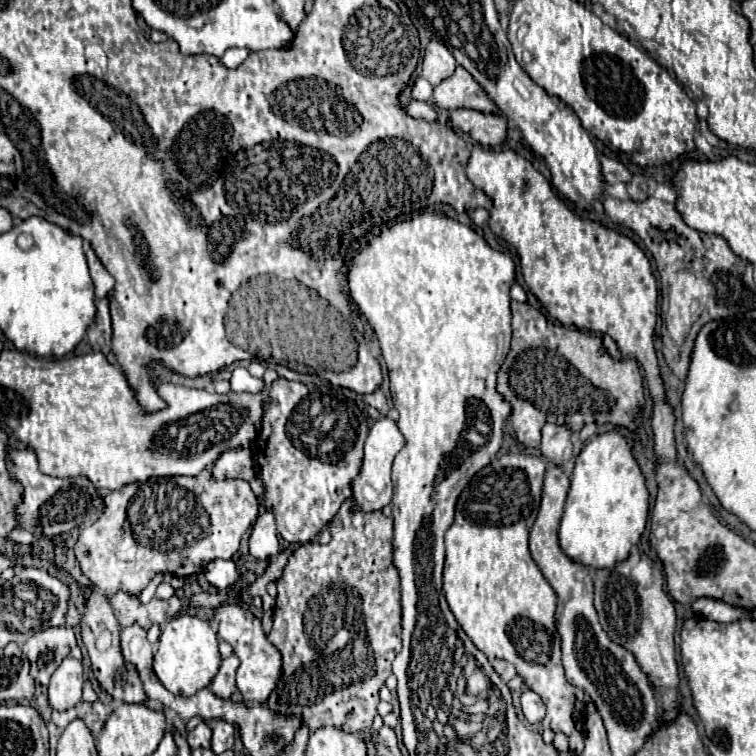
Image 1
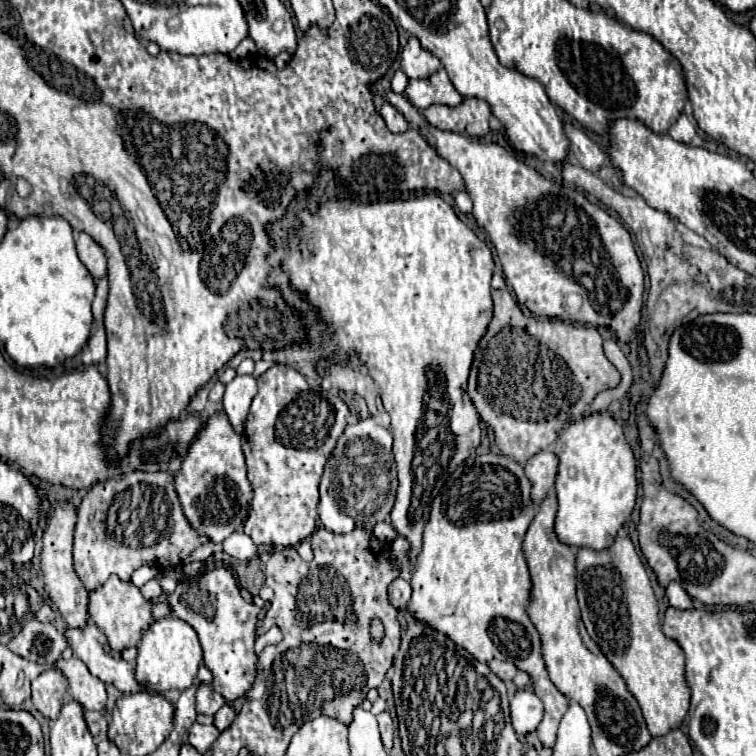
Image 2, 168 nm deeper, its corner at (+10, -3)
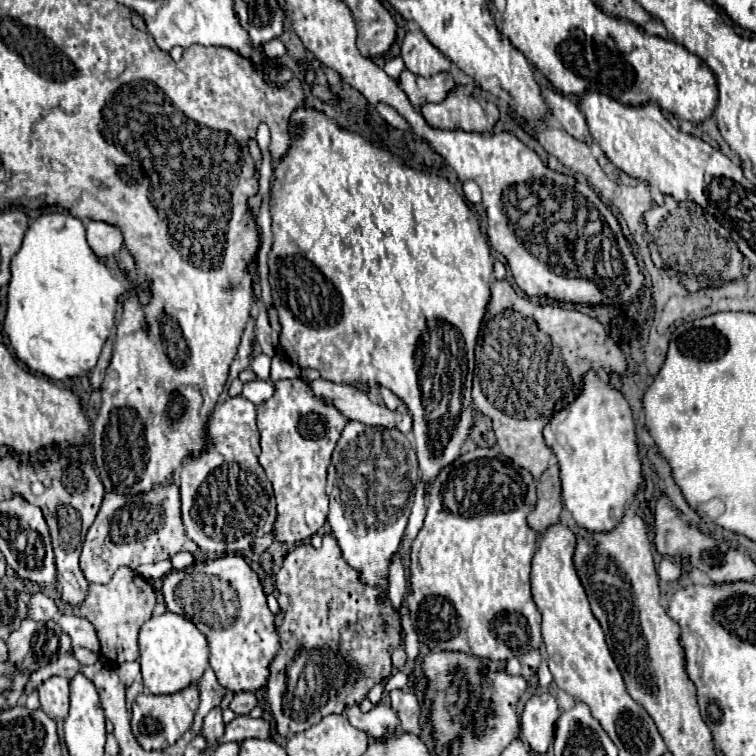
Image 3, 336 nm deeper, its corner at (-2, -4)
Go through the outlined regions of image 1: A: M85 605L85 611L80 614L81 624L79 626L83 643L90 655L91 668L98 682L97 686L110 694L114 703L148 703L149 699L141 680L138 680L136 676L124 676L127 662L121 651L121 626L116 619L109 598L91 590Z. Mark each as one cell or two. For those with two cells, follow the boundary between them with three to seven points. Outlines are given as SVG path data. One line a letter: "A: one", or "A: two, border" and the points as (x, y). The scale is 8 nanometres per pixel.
A: one

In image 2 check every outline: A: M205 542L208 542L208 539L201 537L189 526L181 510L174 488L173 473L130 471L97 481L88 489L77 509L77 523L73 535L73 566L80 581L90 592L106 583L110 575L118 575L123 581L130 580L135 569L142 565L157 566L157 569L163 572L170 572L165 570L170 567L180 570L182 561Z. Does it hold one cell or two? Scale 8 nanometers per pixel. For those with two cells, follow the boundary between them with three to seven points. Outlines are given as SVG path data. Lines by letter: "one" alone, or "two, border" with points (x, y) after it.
A: one

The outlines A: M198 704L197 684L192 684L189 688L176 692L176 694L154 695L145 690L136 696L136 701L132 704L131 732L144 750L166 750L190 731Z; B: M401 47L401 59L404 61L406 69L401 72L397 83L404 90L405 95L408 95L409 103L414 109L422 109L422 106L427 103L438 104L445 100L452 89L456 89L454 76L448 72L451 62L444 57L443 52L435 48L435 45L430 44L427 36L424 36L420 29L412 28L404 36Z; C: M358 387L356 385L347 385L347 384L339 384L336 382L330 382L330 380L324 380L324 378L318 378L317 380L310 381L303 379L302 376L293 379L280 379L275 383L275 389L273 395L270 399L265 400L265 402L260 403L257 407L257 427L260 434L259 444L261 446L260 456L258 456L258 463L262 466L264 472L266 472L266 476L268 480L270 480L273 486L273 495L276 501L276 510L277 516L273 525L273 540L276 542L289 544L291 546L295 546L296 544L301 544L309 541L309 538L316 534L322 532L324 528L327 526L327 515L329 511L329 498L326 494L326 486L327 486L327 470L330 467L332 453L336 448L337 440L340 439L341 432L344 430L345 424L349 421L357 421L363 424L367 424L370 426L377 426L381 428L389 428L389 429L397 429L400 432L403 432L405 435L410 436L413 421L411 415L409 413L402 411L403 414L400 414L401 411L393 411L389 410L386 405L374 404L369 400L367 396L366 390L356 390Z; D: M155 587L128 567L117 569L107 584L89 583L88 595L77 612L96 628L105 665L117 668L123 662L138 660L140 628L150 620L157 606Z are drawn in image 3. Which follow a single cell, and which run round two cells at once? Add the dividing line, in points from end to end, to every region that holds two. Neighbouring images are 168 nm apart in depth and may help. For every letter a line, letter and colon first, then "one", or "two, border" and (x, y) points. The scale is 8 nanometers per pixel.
A: one
B: two, border (406, 69), (426, 78), (438, 71), (447, 71)
C: two, border (310, 382), (310, 387), (316, 395), (325, 402), (330, 403), (349, 420)
D: one

